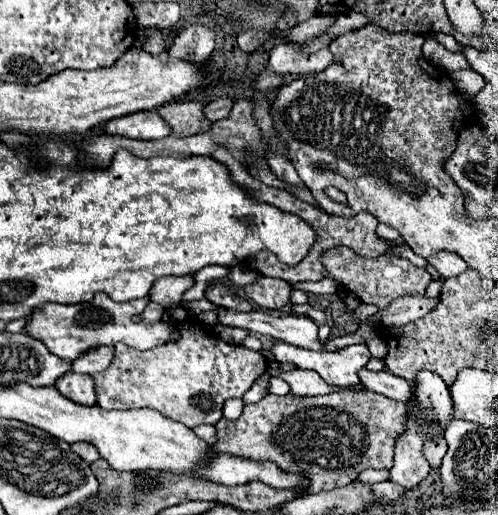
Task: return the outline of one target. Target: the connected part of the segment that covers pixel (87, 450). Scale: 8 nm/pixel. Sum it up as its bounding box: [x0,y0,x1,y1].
[71,442,99,462]

